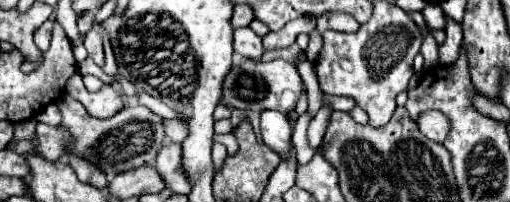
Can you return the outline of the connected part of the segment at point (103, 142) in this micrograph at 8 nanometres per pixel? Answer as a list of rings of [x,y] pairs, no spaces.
[[[64,95],[64,101],[57,101],[57,106],[63,116],[57,128],[65,130],[71,138],[67,146],[67,154],[79,156],[91,164],[95,164],[105,174],[121,174],[133,168],[141,168],[155,162],[159,148],[163,146],[163,126],[161,118],[155,116],[149,108],[123,108],[119,114],[107,120],[89,118],[83,104],[75,98]]]

